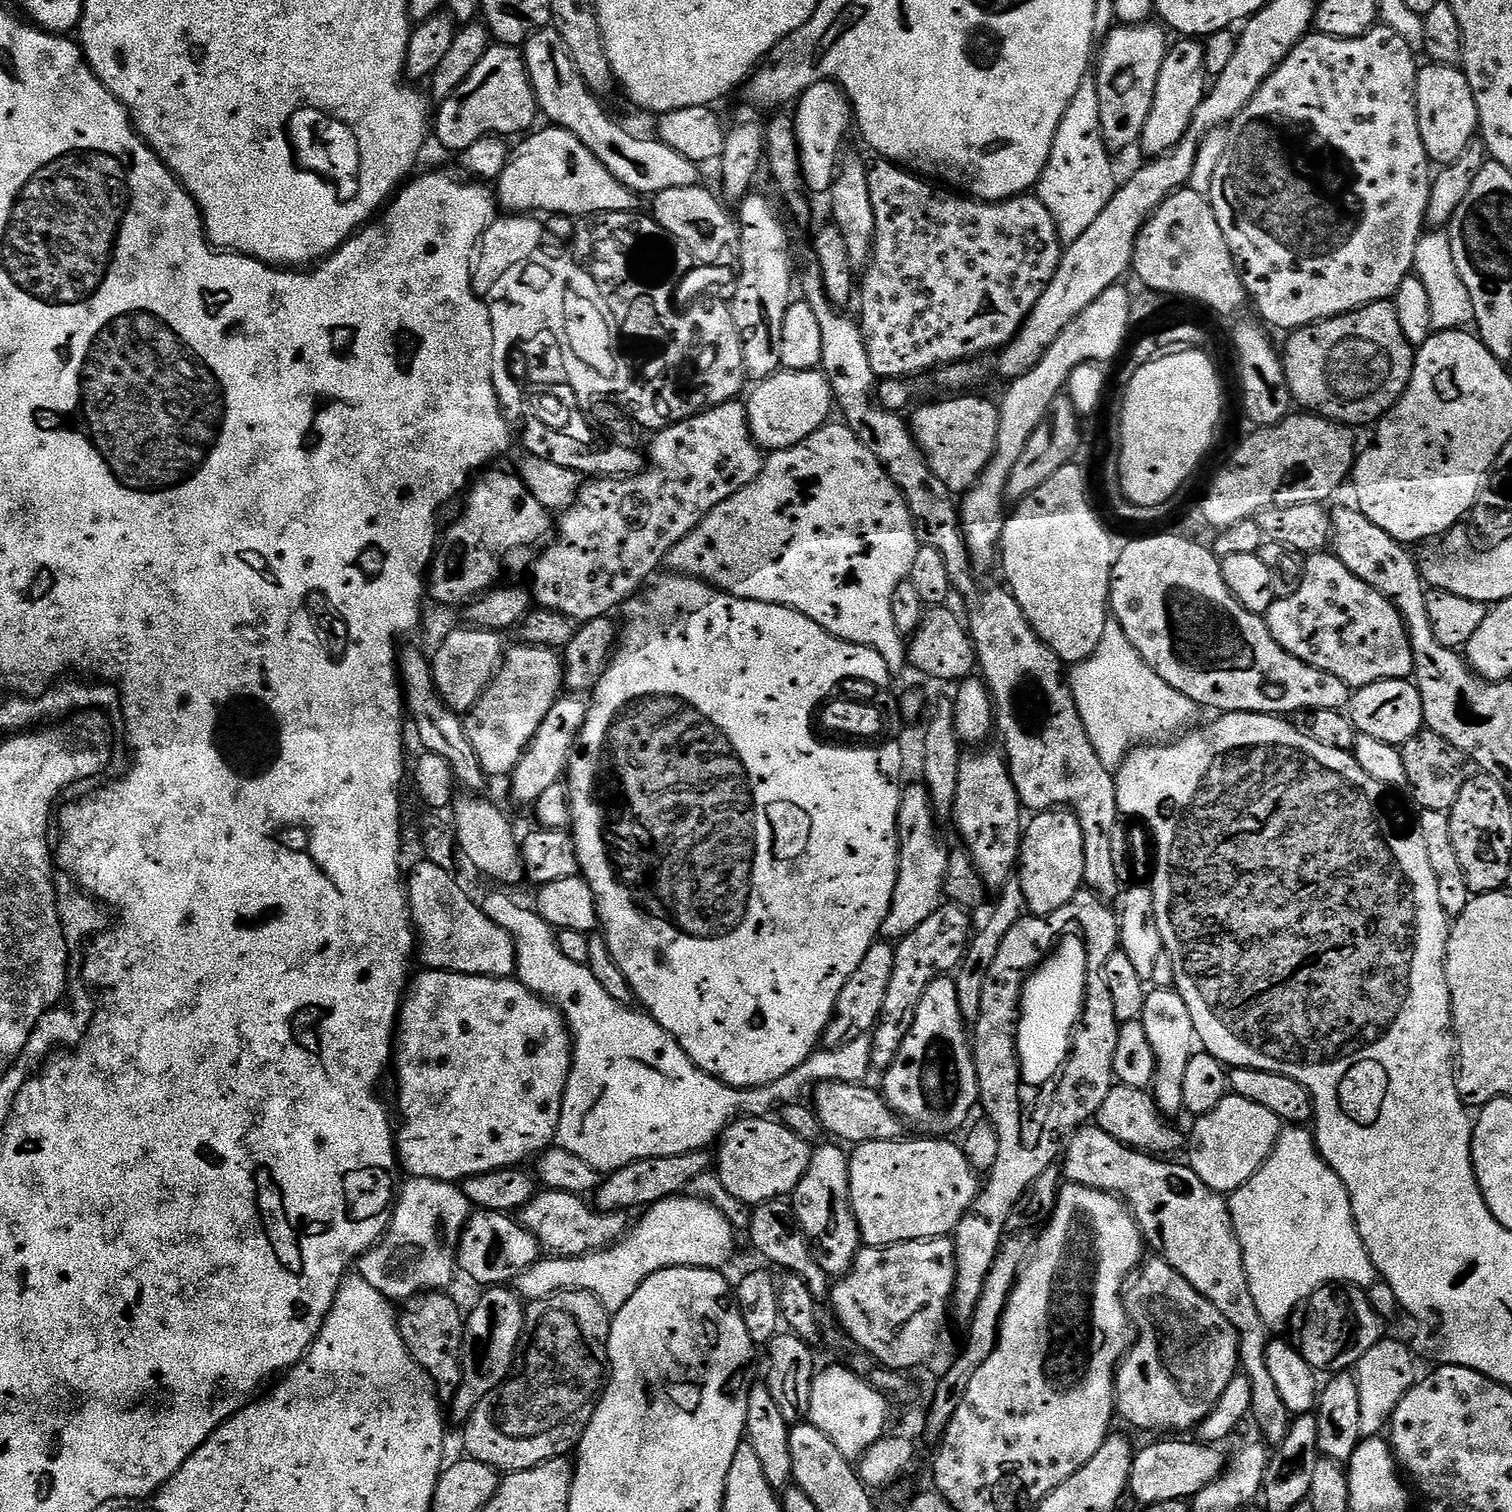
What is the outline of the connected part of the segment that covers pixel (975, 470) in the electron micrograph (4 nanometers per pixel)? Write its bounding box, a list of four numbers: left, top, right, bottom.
[910,394,999,494]

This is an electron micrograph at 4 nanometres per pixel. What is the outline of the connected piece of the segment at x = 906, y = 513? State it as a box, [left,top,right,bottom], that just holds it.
[666,423,922,674]

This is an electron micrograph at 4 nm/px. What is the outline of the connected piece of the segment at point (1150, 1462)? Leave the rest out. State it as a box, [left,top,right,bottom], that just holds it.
[1128,1438,1226,1506]

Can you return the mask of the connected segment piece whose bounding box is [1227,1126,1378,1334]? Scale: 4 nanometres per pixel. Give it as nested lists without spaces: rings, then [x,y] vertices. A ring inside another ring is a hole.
[[[1285,1127],[1275,1150],[1258,1174],[1254,1174],[1254,1178],[1250,1178],[1250,1182],[1246,1182],[1237,1192],[1231,1193],[1227,1201],[1236,1237],[1242,1246],[1250,1294],[1254,1294],[1254,1306],[1258,1306],[1258,1314],[1262,1314],[1262,1322],[1266,1322],[1269,1333],[1283,1333],[1280,1331],[1291,1318],[1292,1311],[1299,1304],[1301,1307],[1309,1296],[1326,1284],[1343,1284],[1367,1290],[1377,1283],[1376,1267],[1354,1222],[1350,1194],[1342,1178],[1338,1178],[1338,1174],[1334,1174],[1332,1167],[1320,1157],[1315,1135],[1307,1127]]]

